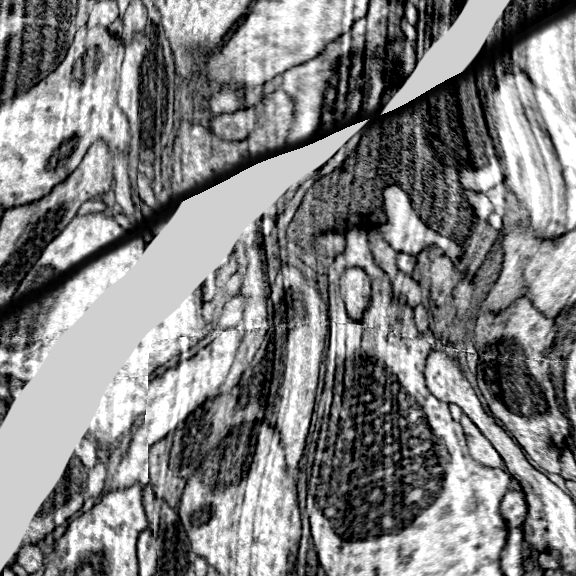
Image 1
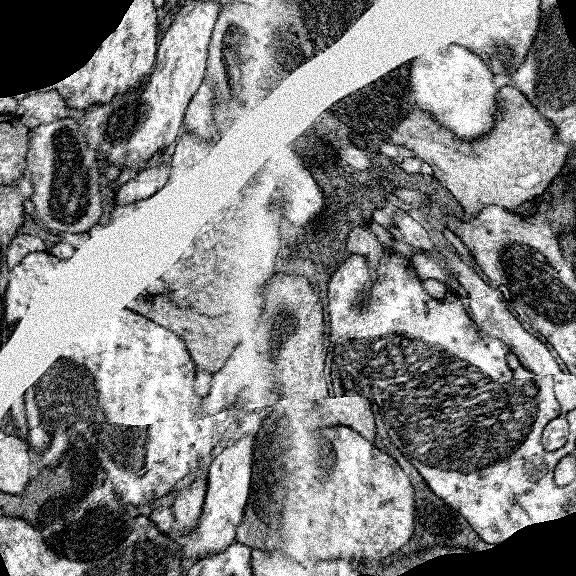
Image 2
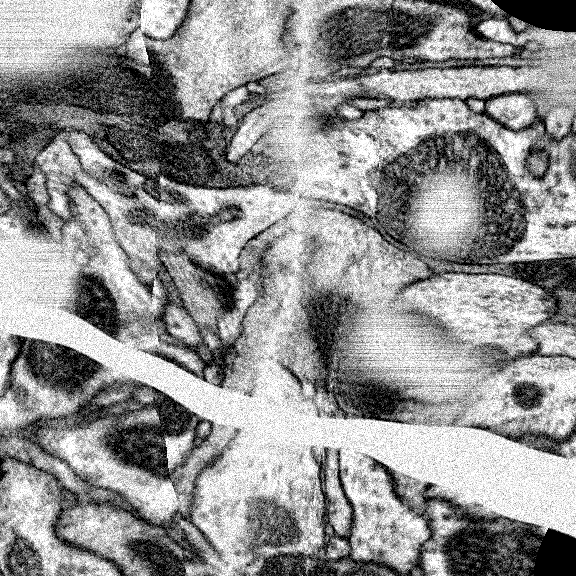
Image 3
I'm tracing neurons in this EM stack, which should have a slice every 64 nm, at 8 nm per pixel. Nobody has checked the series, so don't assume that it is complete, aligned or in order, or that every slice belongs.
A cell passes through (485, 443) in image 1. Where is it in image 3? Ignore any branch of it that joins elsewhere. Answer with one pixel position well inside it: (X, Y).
(517, 108)

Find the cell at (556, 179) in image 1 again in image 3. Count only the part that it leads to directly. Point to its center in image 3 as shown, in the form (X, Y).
(158, 11)

